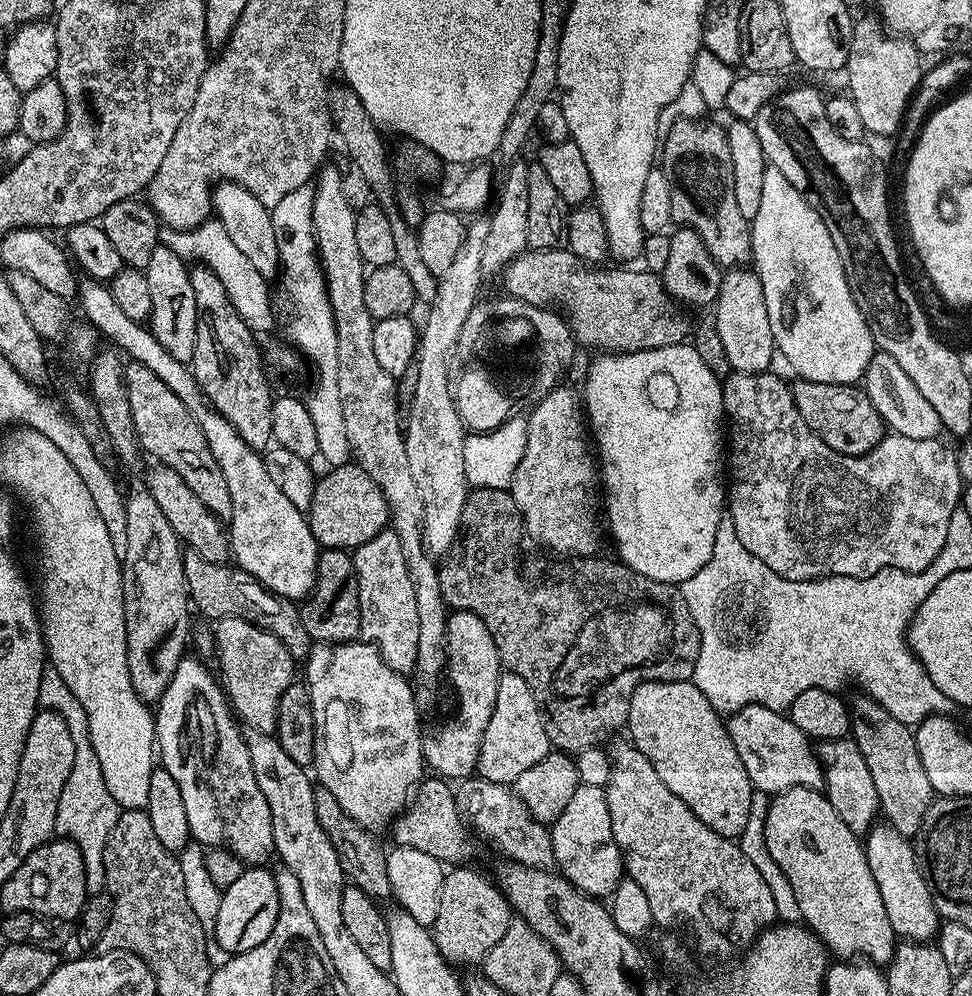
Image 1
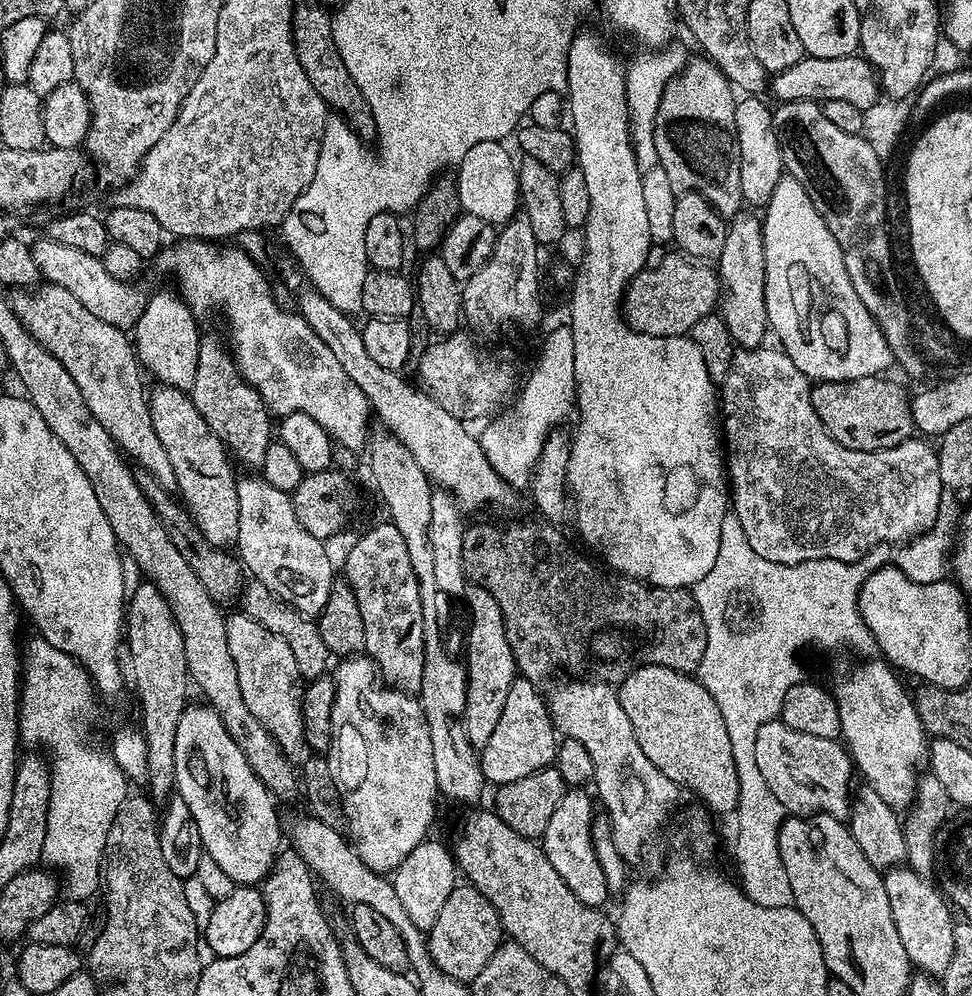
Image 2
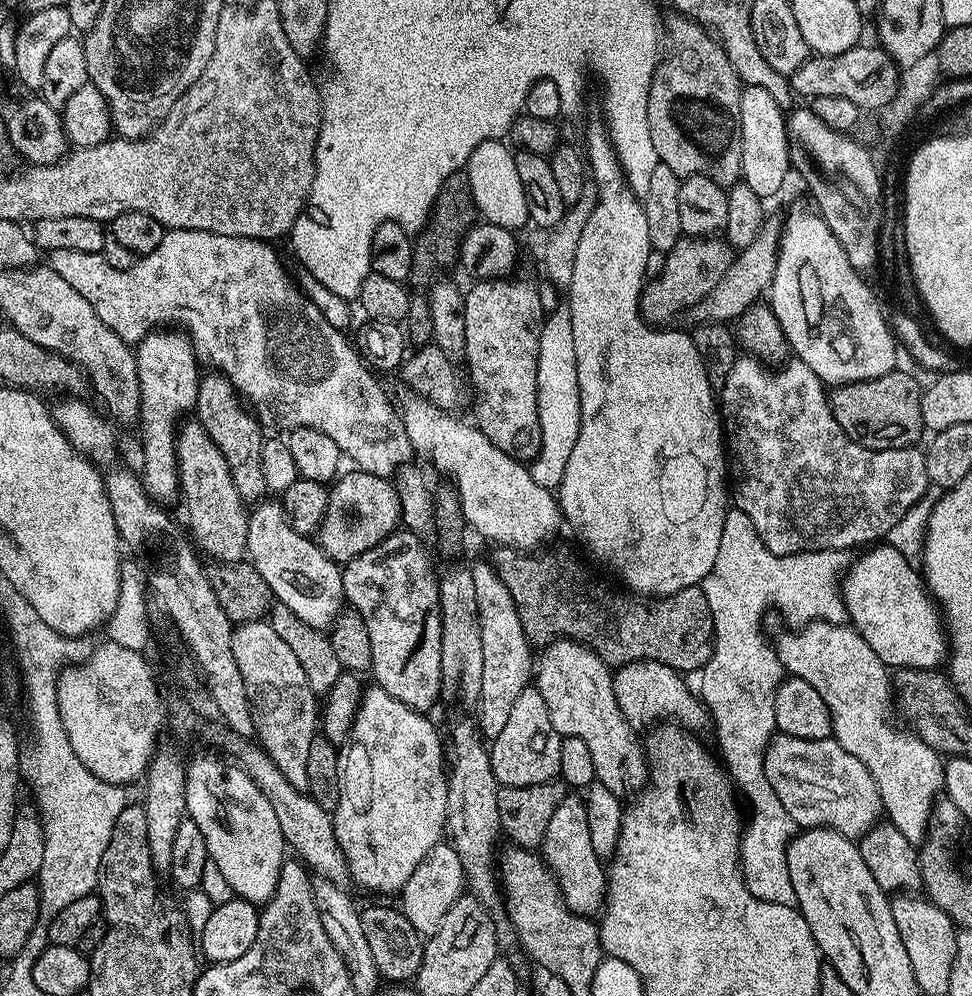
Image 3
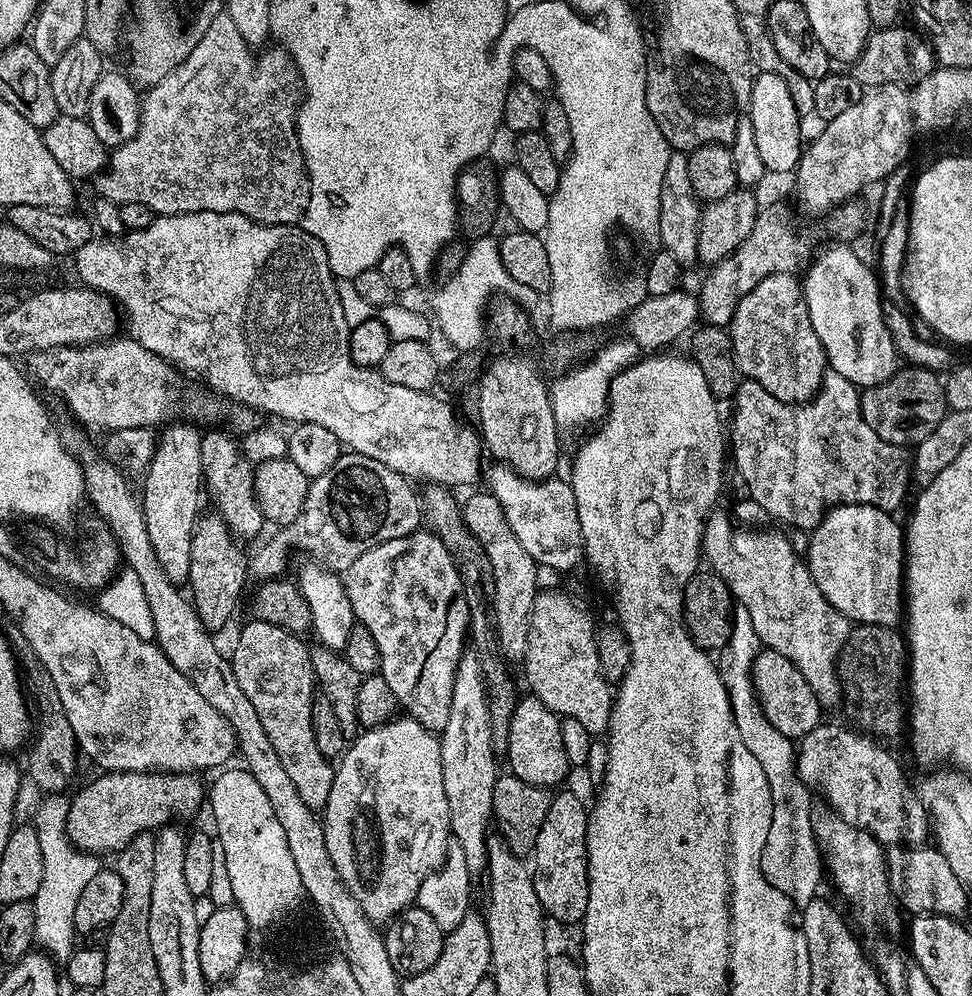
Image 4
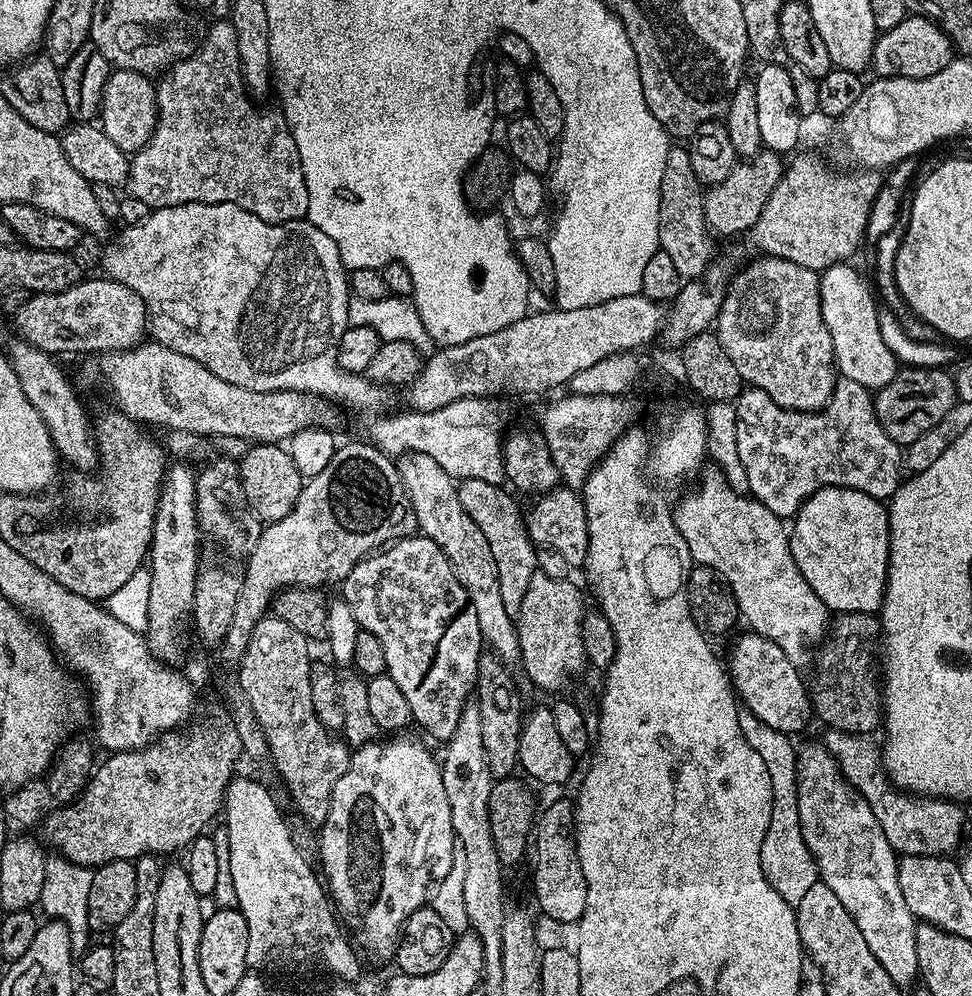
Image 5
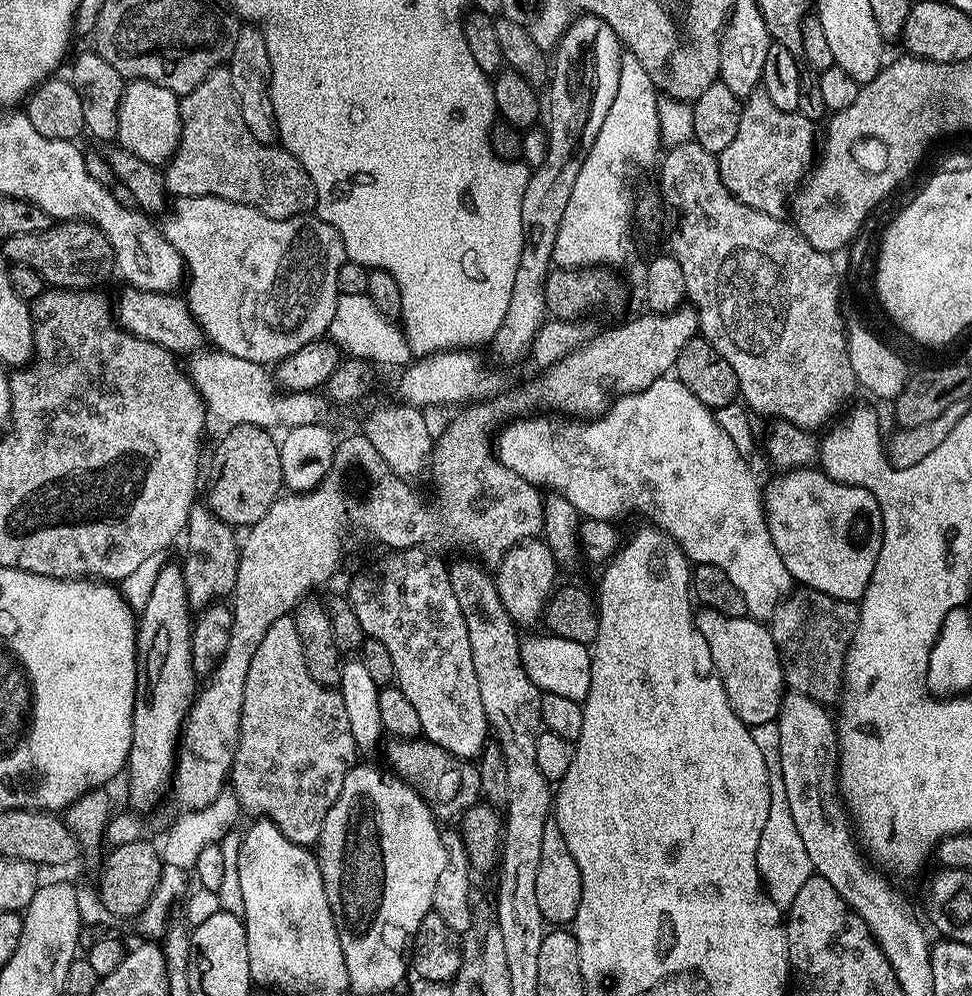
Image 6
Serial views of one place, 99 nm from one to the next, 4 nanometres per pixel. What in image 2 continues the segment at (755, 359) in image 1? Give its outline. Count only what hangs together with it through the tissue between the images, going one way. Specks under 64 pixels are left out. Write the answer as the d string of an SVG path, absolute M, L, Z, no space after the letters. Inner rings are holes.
M742 210L729 219L722 254L717 257L716 269L721 283L720 315L732 335L733 345L741 349L759 348L765 343L764 334L769 331L765 304L765 244L763 221L751 211Z

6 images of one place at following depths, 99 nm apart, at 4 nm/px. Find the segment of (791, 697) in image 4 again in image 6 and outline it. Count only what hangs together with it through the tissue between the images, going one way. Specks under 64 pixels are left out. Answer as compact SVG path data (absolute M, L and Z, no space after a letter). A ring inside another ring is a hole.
M708 609L699 611L694 623L706 638L708 657L712 659L712 667L726 690L726 698L734 714L738 714L740 721L749 726L773 723L780 713L786 685L780 649L776 647L771 631L747 614L723 616Z

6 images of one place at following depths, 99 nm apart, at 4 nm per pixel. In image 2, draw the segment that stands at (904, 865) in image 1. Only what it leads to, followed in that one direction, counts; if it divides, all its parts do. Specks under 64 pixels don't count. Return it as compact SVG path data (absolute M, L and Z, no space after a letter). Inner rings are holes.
M907 866L889 868L883 873L883 878L886 898L890 898L890 914L894 914L894 926L898 926L898 938L902 938L906 958L910 958L913 969L933 978L943 977L946 966L950 966L950 958L954 955L954 912L944 893L931 879L924 879Z

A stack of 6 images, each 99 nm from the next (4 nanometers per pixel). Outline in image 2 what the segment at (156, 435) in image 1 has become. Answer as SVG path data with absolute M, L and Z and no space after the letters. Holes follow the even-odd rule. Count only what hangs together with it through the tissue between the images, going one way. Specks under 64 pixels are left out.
M167 386L157 389L156 393L148 396L148 409L158 442L162 442L162 446L166 446L166 454L170 454L179 499L198 530L205 535L206 542L213 548L231 549L238 538L238 476L232 473L230 453L214 430L206 426L206 418L198 414L198 406L194 406L185 389Z

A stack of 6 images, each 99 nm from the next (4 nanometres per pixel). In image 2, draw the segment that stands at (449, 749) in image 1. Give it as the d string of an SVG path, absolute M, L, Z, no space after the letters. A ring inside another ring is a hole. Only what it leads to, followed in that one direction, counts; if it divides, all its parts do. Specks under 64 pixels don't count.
M479 586L467 589L468 612L472 615L472 625L466 632L466 648L468 644L468 660L466 671L470 685L470 700L489 716L489 721L496 721L502 706L506 706L506 694L510 694L510 686L518 679L514 654L510 650L510 642L504 629L502 610L498 602L494 602L494 594L490 594Z

